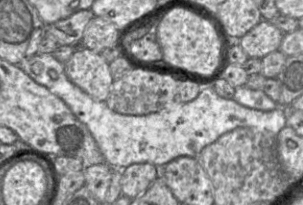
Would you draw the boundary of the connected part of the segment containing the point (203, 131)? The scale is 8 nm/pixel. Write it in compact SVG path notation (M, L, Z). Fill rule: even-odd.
M36 54L24 58L17 66L67 104L76 118L88 127L105 162L113 169L124 169L136 163L149 163L163 168L179 157L198 158L205 147L237 128L256 129L262 134L277 136L287 126L287 109L279 106L272 111L251 109L234 99L220 97L212 86L202 87L198 97L185 104L143 116L123 115L111 110L105 101L93 98L73 84L65 73L64 63L53 54ZM35 62L42 64L39 74L32 71Z

